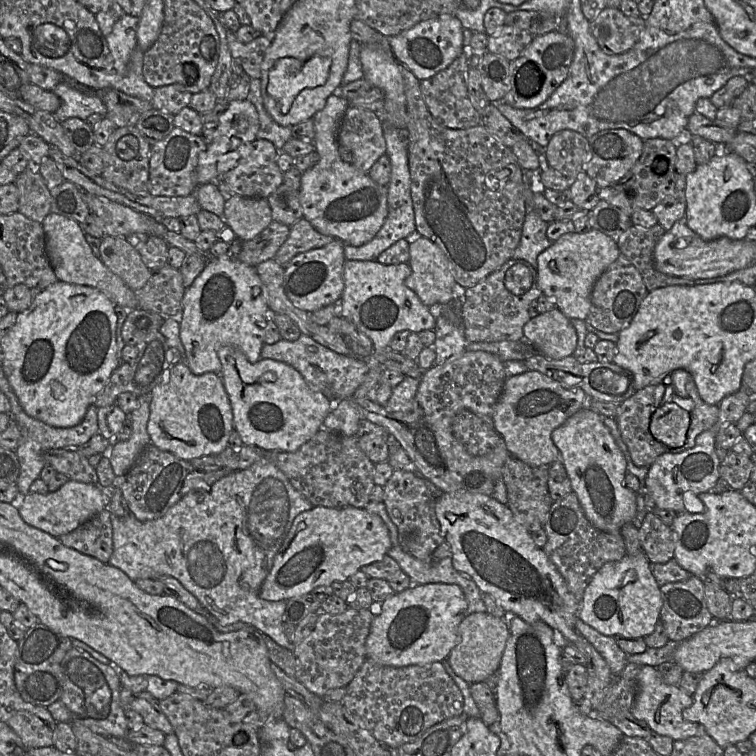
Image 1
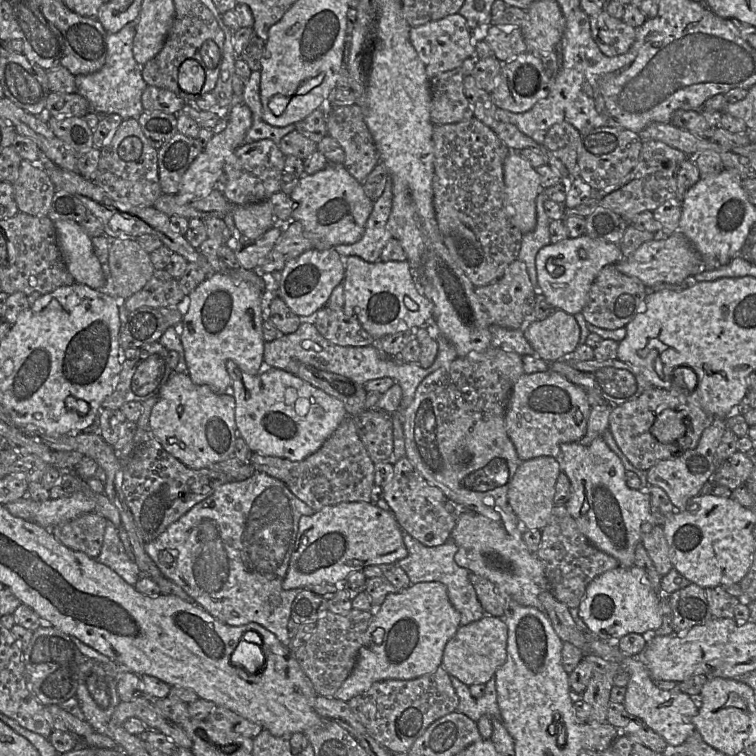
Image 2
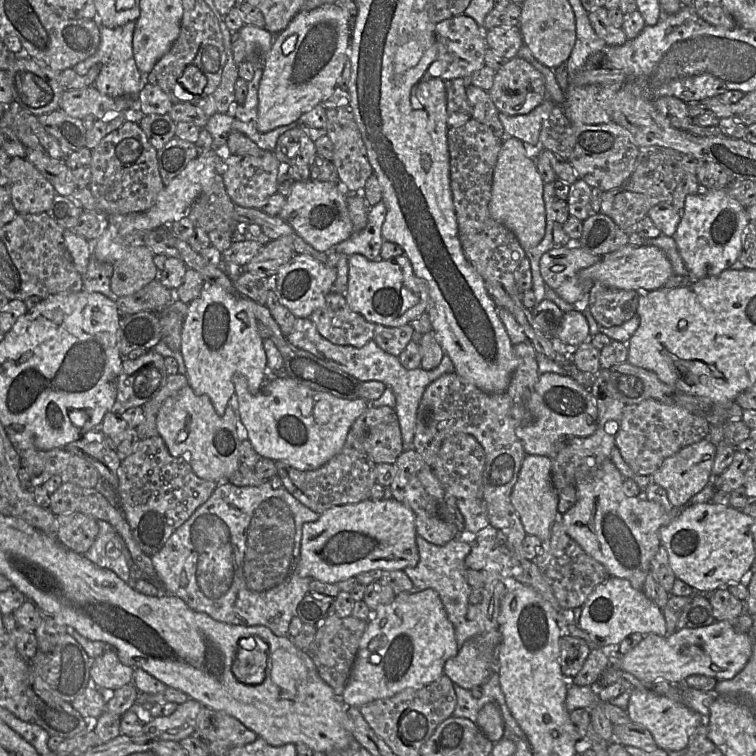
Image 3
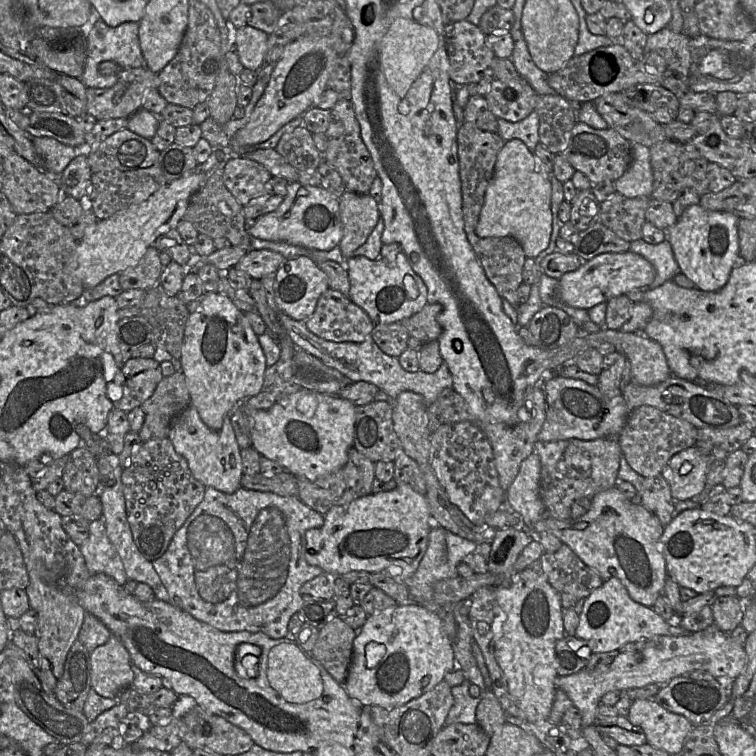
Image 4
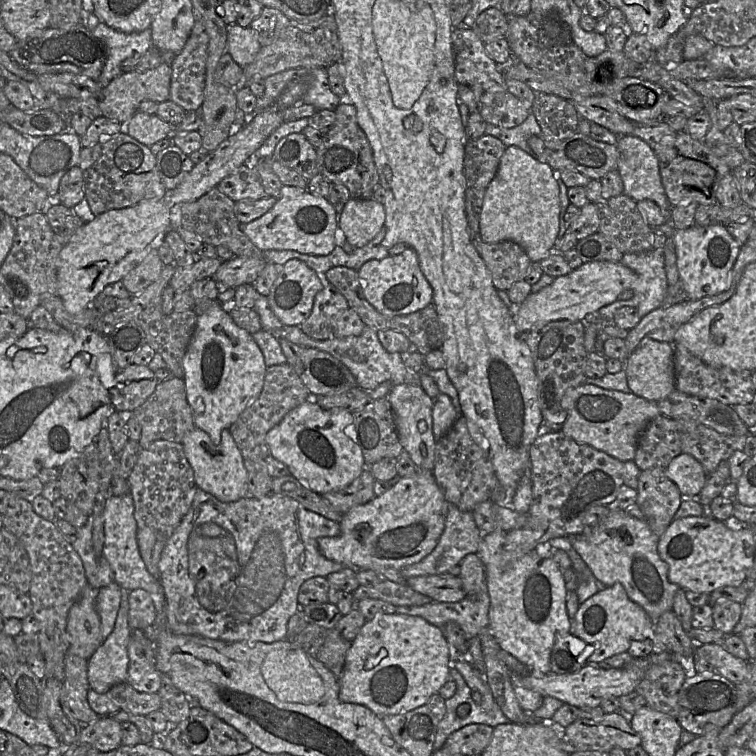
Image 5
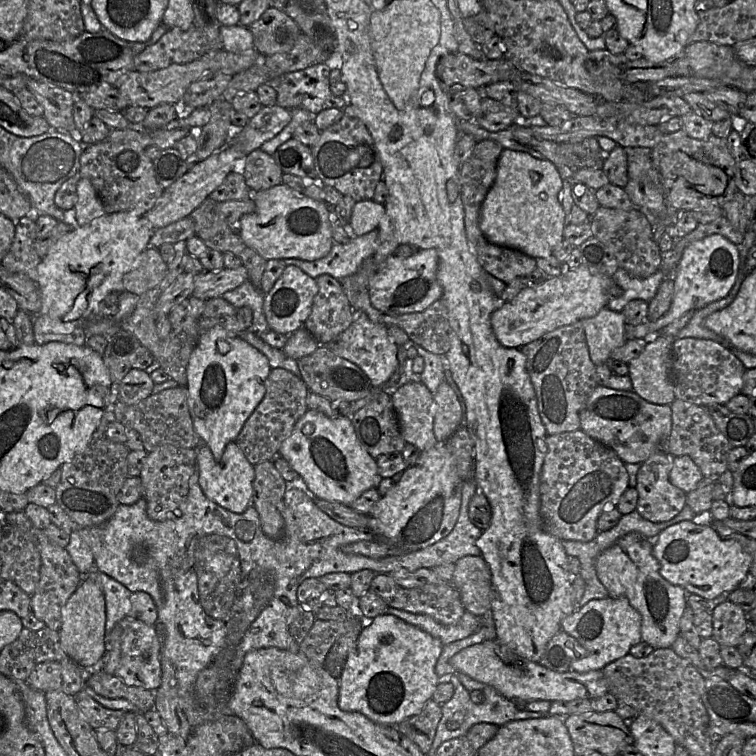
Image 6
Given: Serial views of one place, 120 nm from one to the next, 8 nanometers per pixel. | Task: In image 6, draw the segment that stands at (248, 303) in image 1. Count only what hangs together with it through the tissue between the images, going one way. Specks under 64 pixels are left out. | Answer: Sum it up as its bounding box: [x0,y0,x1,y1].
[187,326,271,462]

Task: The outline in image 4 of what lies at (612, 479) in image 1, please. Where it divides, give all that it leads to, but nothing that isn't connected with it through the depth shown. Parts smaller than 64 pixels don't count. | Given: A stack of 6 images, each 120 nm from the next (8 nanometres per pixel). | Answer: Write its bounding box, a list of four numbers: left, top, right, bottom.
[485,486,668,607]

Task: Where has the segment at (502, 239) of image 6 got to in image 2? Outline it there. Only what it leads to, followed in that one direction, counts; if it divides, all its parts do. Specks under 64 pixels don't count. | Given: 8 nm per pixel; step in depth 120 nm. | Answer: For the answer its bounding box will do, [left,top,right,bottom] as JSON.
[504,151,541,234]

